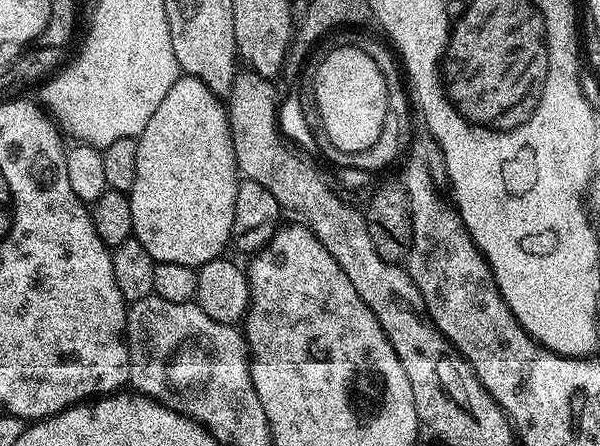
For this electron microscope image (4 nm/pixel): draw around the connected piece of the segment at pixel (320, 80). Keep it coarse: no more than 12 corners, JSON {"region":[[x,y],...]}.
{"region":[[358,48],[315,72],[323,133],[337,152],[377,142],[385,78]]}

